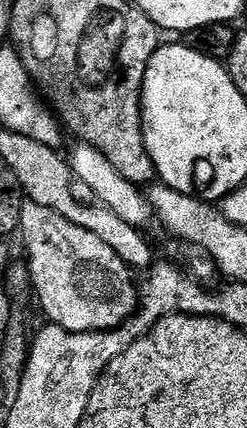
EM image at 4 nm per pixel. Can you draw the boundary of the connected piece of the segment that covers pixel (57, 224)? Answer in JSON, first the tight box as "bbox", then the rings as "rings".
{"bbox":[20,202,140,335],"rings":[[[23,202],[20,213],[20,236],[30,254],[29,286],[38,294],[38,303],[55,327],[63,327],[71,335],[93,331],[115,331],[133,319],[140,302],[140,287],[134,284],[135,272],[112,249],[100,241],[96,233],[80,229],[60,217],[56,209]]]}

